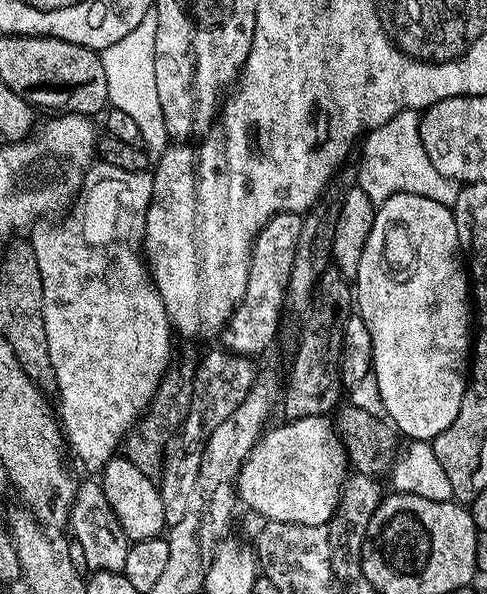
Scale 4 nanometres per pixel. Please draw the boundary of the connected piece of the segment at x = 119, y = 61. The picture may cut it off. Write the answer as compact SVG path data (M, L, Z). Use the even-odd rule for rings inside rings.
M154 18L143 20L113 46L102 49L105 66L105 82L109 82L107 99L111 108L125 110L137 125L141 134L141 145L152 161L160 160L164 150L169 147L169 137L165 118L161 114L161 102L157 99L157 70L155 69L155 31Z

